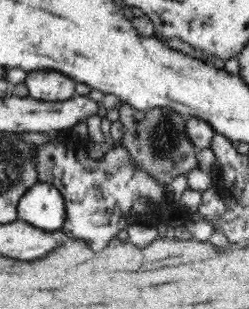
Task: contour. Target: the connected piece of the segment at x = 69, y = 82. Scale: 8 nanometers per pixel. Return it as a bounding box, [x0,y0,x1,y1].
[25,71,76,101]

